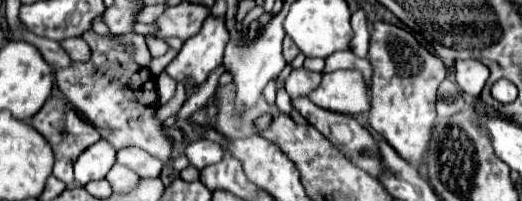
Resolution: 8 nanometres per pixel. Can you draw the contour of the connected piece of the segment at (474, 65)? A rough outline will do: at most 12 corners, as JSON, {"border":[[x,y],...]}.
{"border":[[478,60],[456,62],[456,82],[478,98],[490,72]]}

